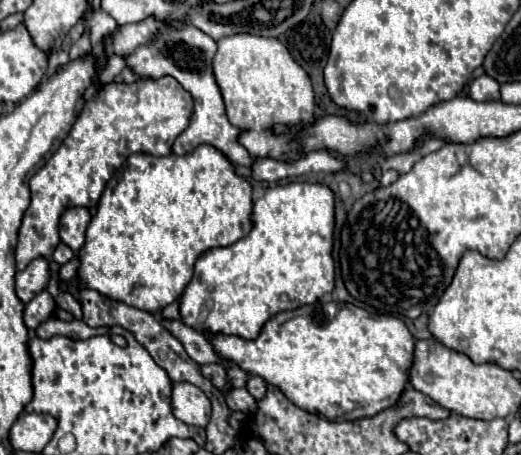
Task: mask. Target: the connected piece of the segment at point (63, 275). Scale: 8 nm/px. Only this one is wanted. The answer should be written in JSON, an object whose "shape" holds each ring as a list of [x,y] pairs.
{"shape":[[[72,259],[72,261],[64,263],[64,265],[60,265],[60,269],[58,269],[58,281],[72,279],[76,275],[76,269],[78,269],[78,259]]]}

